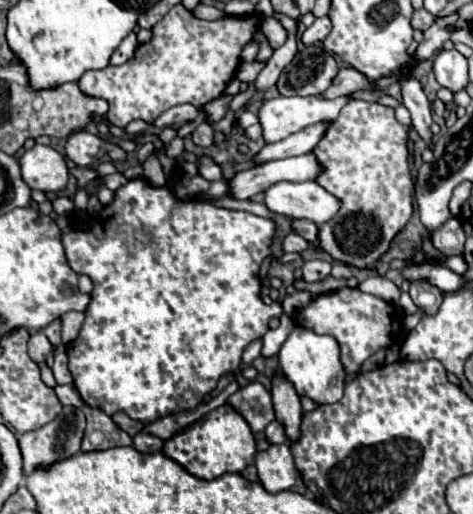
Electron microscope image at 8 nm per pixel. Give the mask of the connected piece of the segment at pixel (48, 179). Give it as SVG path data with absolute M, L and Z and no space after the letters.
M35 145L17 161L21 165L21 177L31 189L39 189L43 193L65 189L69 177L67 165L63 155L59 155L53 147Z

